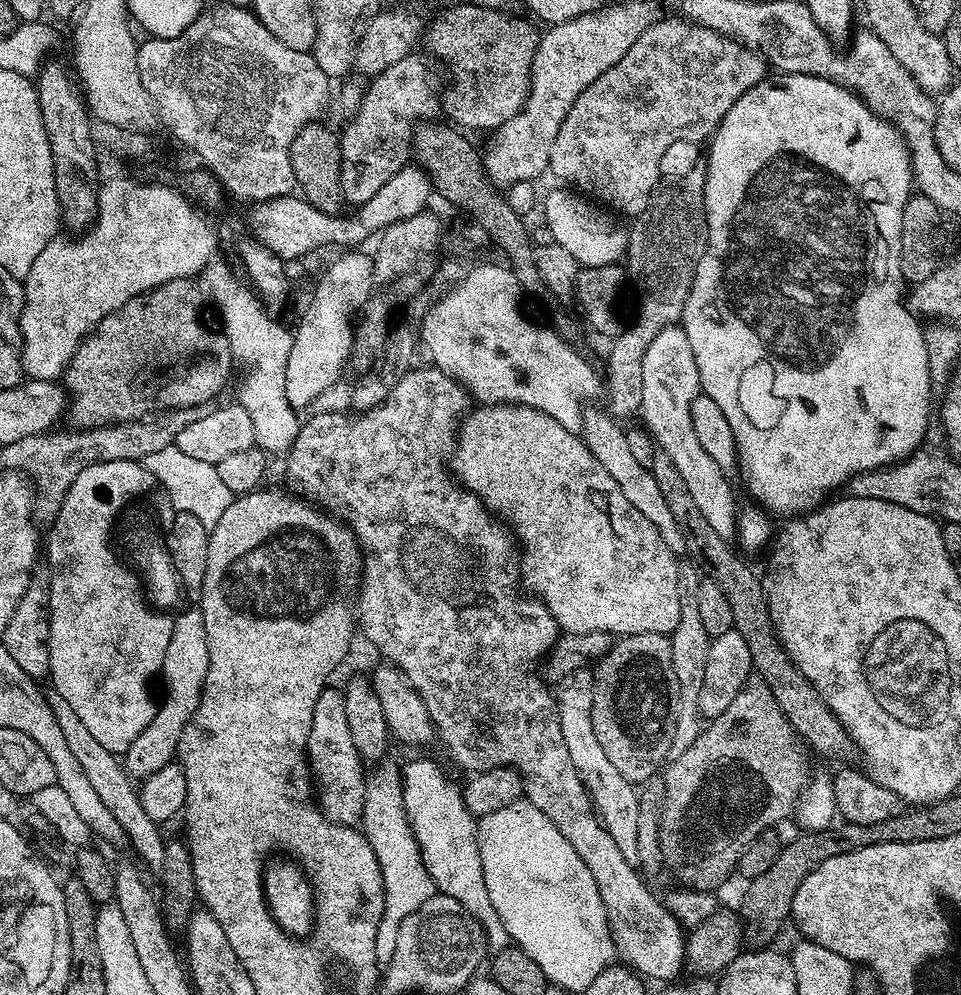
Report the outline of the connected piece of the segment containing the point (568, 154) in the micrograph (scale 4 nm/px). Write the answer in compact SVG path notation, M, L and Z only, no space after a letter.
M683 18L657 19L622 54L622 62L610 66L606 74L578 94L574 106L570 106L570 114L566 114L566 122L562 122L562 130L558 130L558 138L554 138L548 163L551 175L556 175L560 179L557 181L565 185L575 186L621 217L640 216L658 187L658 158L662 150L679 140L707 141L720 127L722 118L726 118L730 106L746 90L766 79L764 68L764 57L745 48L739 40L731 40Z

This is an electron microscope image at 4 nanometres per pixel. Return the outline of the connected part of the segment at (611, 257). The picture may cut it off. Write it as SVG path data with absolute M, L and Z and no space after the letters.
M568 186L556 187L560 188L554 189L545 200L544 197L542 200L544 220L552 231L551 239L558 246L562 246L562 250L574 254L577 264L581 266L597 268L620 264L628 250L629 229L625 225L623 228L619 224L621 221L615 215L609 214L603 207L597 206L591 199L581 195L579 191Z

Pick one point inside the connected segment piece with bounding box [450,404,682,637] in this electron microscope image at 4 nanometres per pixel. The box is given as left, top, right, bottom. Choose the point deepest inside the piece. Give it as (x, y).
(598, 565)

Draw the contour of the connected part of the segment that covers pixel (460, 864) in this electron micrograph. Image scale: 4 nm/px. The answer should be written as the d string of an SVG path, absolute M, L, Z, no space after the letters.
M412 760L403 765L402 779L404 809L435 891L456 898L477 920L484 929L489 949L509 947L506 926L502 926L502 918L498 918L498 910L494 910L494 902L490 902L490 894L486 890L482 858L478 854L477 821L464 805L463 791L455 788L430 760Z

